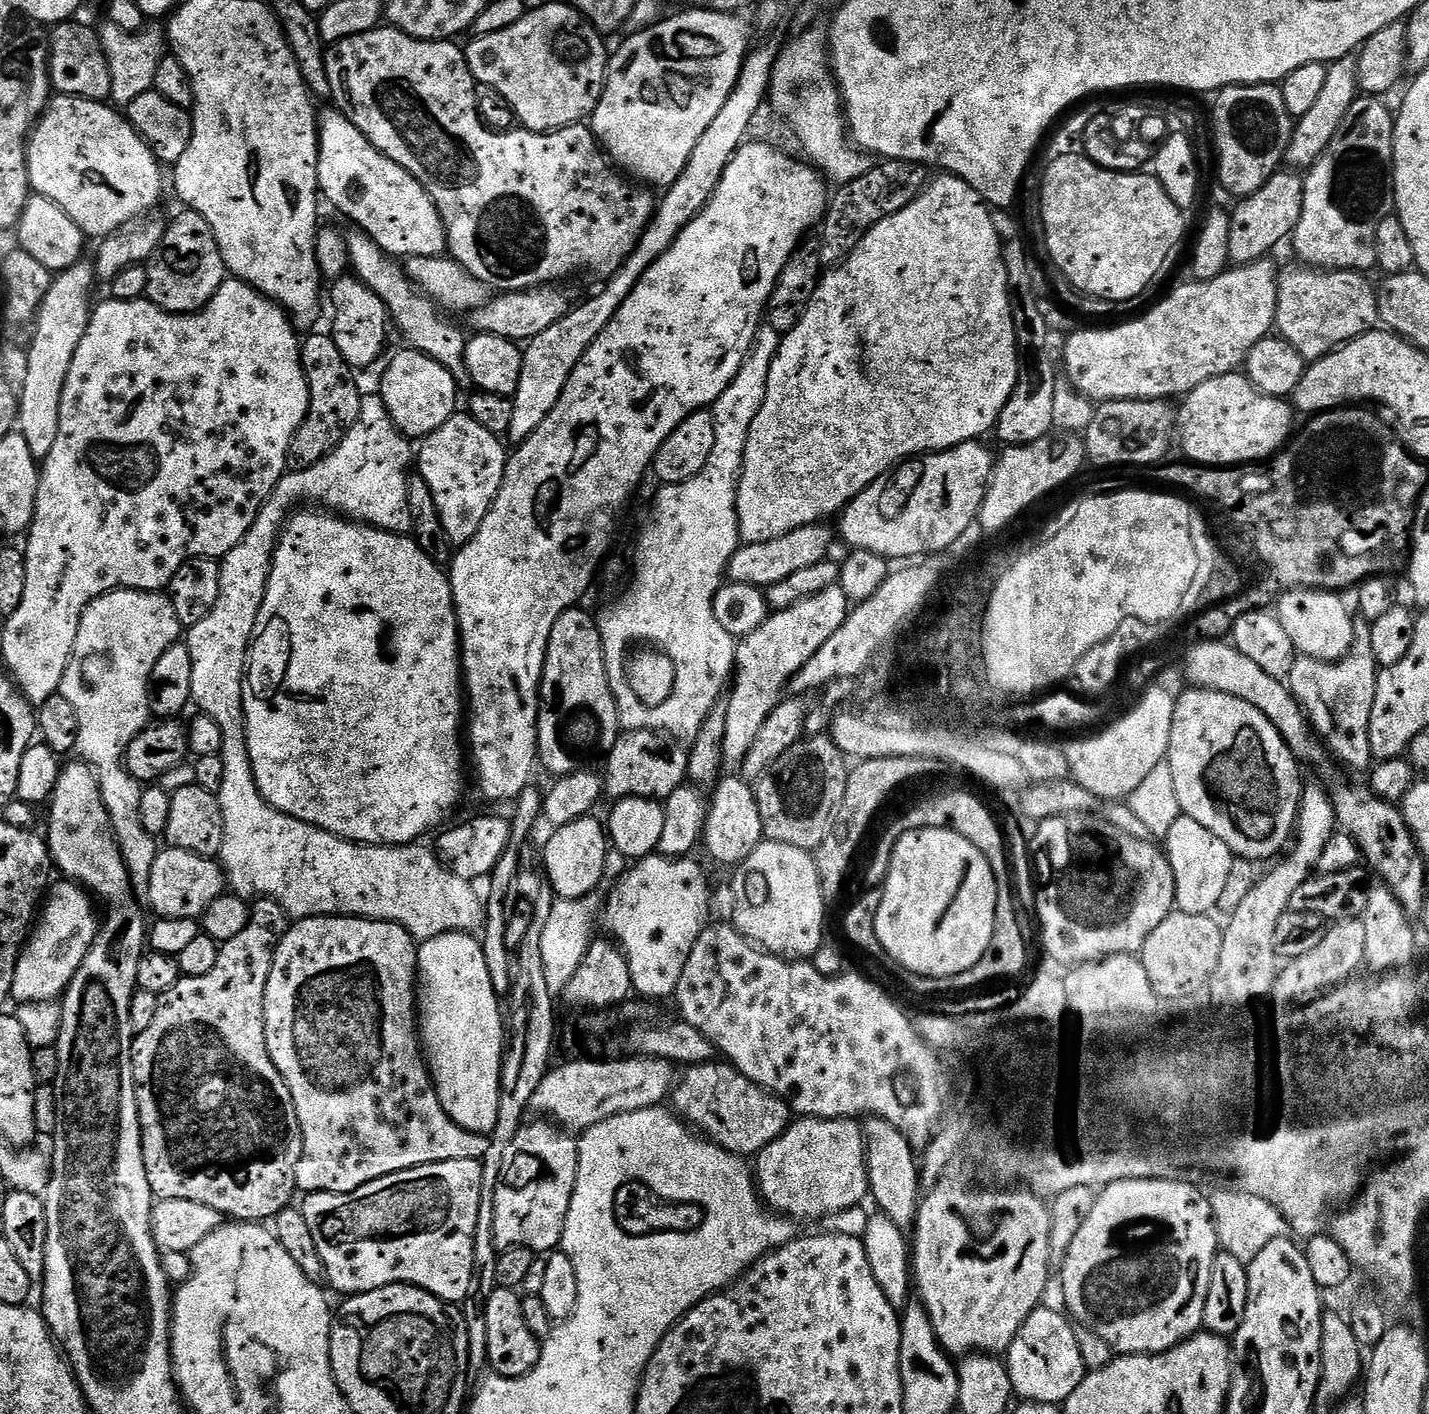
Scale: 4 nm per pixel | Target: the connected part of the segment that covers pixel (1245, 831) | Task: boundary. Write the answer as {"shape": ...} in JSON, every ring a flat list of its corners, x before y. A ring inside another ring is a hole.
{"shape":[[1189,687,1187,691,1175,697,1176,709,1174,722,1170,726,1170,746,1166,757,1174,774,1180,811,1194,818,1194,822,1202,822,1210,834,1222,838,1222,842,1230,846,1233,857,1271,861,1285,851,1294,836,1302,791,1301,765,1286,746,1282,734,1274,730,1270,718,1266,718,1262,710,1250,706,1250,702,1242,702,1242,698,1209,688]]}

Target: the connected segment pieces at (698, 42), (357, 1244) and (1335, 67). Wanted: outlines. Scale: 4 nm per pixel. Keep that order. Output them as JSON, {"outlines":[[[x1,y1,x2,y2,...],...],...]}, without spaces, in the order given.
{"outlines":[[[697,7,691,11,633,31,633,36,617,52,615,49,611,53,604,93,590,117,591,130,613,165,645,185,657,184,660,190,667,190,678,174,686,170,686,162,690,162,698,138,702,138,710,122,718,118,718,110,726,106,740,77,744,57,750,51,748,28,739,15]],[[481,1161,438,1162,418,1166,410,1170,402,1170,398,1174,390,1174,386,1178,378,1178,350,1194,334,1194,333,1192,310,1192,303,1197,302,1207,306,1214,306,1222,310,1226,310,1234,314,1234,314,1246,318,1246,318,1254,322,1257,322,1266,329,1284,336,1292,355,1294,378,1290,391,1284,413,1284,416,1288,434,1294,447,1304,460,1306,473,1291,472,1275,474,1274,475,1227,478,1226,479,1199,482,1198,483,1166]],[[1343,56,1332,61,1328,65,1326,82,1322,85,1322,91,1318,93,1318,98,1314,101,1314,107,1308,113,1299,116,1292,129,1286,160,1293,169,1307,170,1318,162,1318,158,1322,158,1326,146,1330,146,1330,142,1338,134,1338,126,1342,126,1342,118,1346,118,1346,114,1352,103,1356,101,1359,92,1356,56]]]}

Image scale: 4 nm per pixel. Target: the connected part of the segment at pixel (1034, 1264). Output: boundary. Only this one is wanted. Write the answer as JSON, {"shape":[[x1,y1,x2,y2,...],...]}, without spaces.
{"shape":[[940,1182,936,1189,932,1193,925,1195,920,1202,920,1208,916,1212,916,1227,914,1229,914,1239,910,1244,910,1251,912,1254,912,1275,914,1277,914,1288,918,1293,918,1299,923,1304,924,1309,930,1314,930,1322,934,1326,934,1334,938,1338,938,1342,943,1346,945,1352,953,1358,963,1358,969,1354,1004,1354,1007,1353,1008,1348,1014,1342,1014,1338,1018,1334,1018,1330,1022,1330,1022,1326,1026,1322,1026,1318,1030,1318,1030,1314,1035,1308,1041,1307,1042,1301,1040,1300,1044,1296,1044,1291,1048,1288,1048,1268,1053,1267,1052,1259,1050,1258,1050,1226,1052,1225,1052,1209,1040,1196,1035,1196,1032,1192,1027,1192,1024,1188,1008,1188,1005,1192,995,1192,992,1188,963,1188,960,1184,942,1184,946,1182]]}

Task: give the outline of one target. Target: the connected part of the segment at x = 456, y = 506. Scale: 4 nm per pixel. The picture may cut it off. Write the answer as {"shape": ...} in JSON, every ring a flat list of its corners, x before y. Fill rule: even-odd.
{"shape":[[457,414,449,418,434,434,425,436,418,448,418,474,426,478,426,486,430,486,430,494,434,494,434,506,438,506,438,518,442,518,442,526,448,535,448,542,453,546,463,546,478,534,494,498,504,481,504,467,508,464,509,453,504,452,501,437,490,434,474,422,467,414]]}

